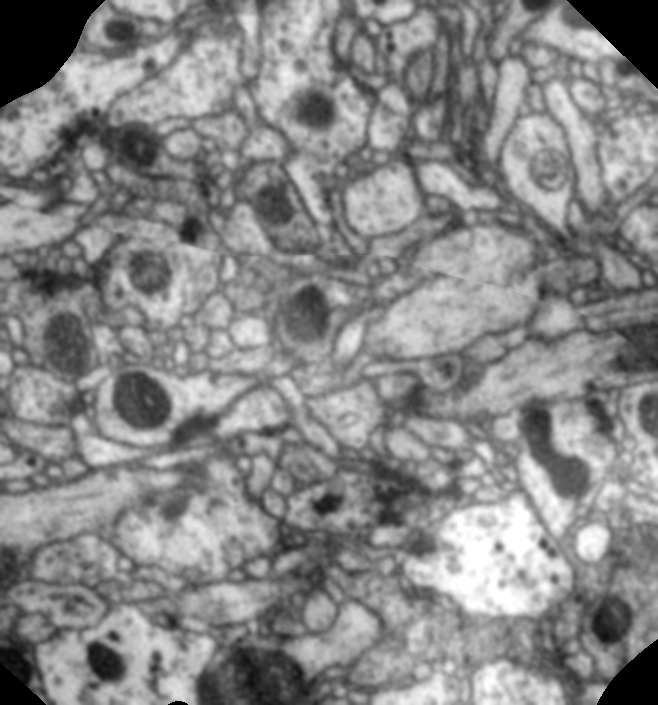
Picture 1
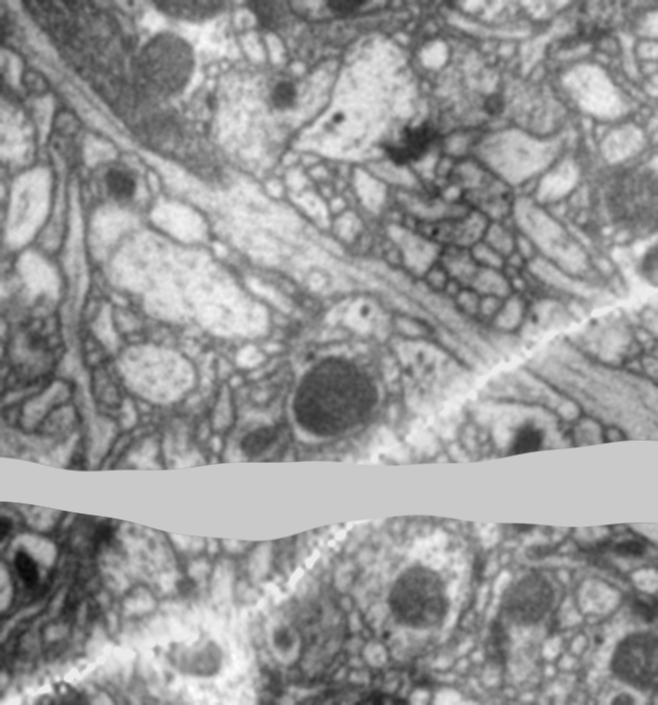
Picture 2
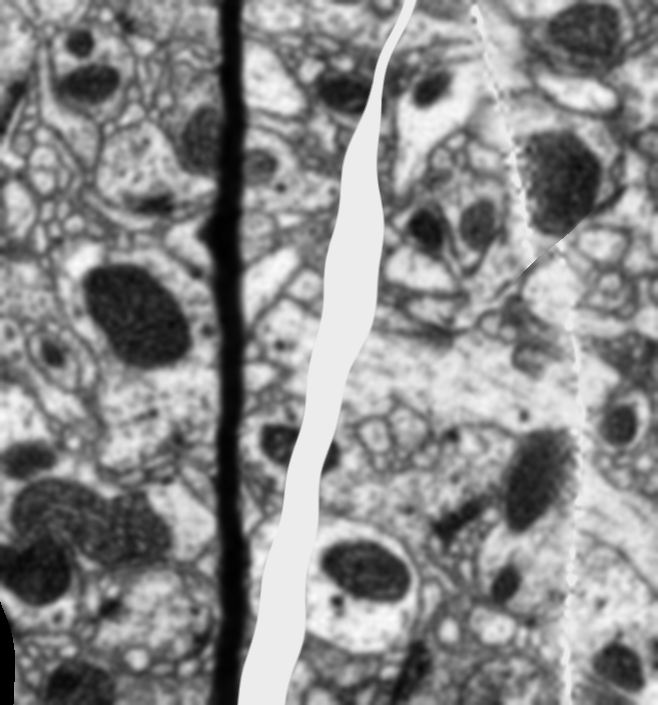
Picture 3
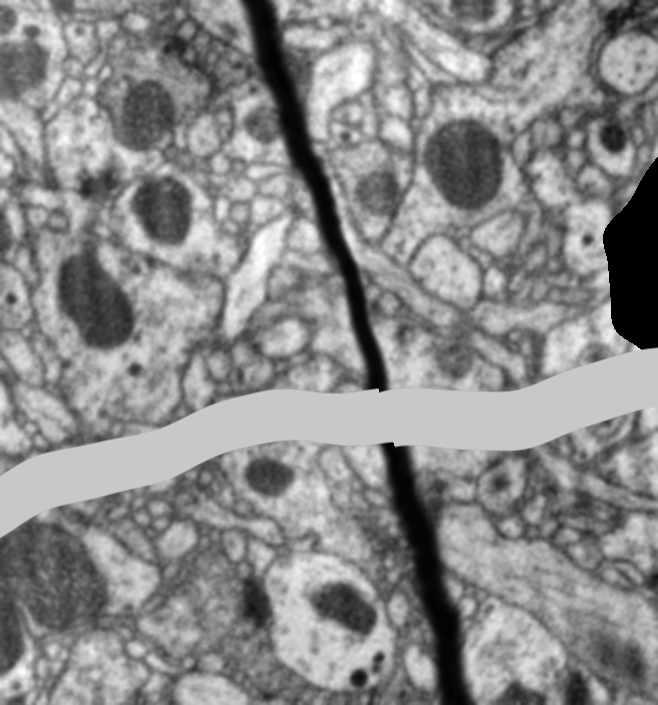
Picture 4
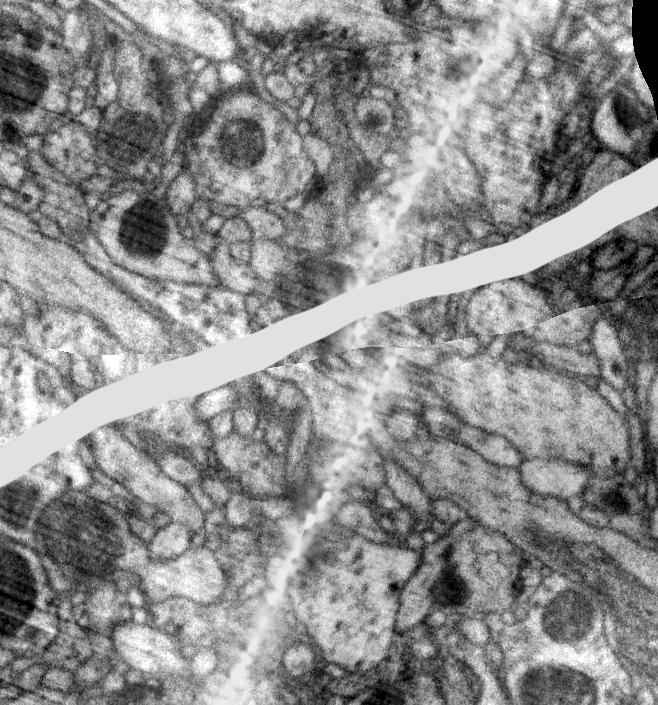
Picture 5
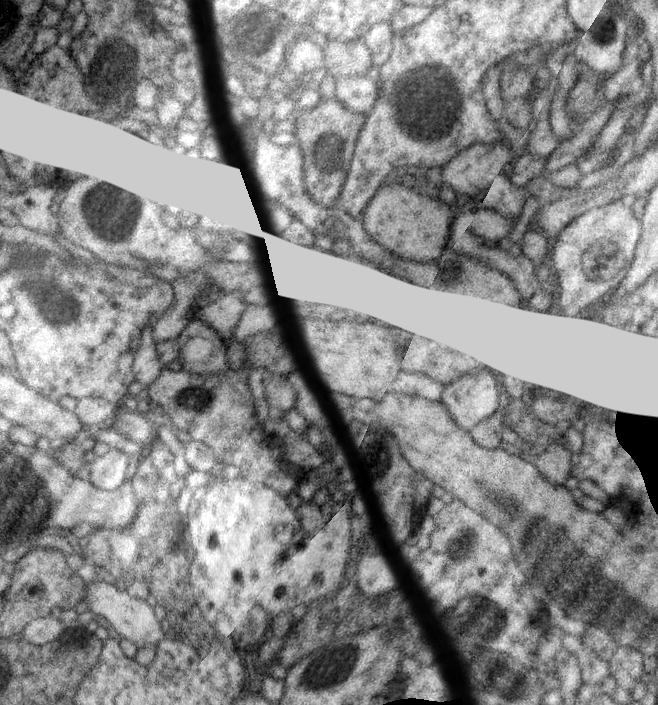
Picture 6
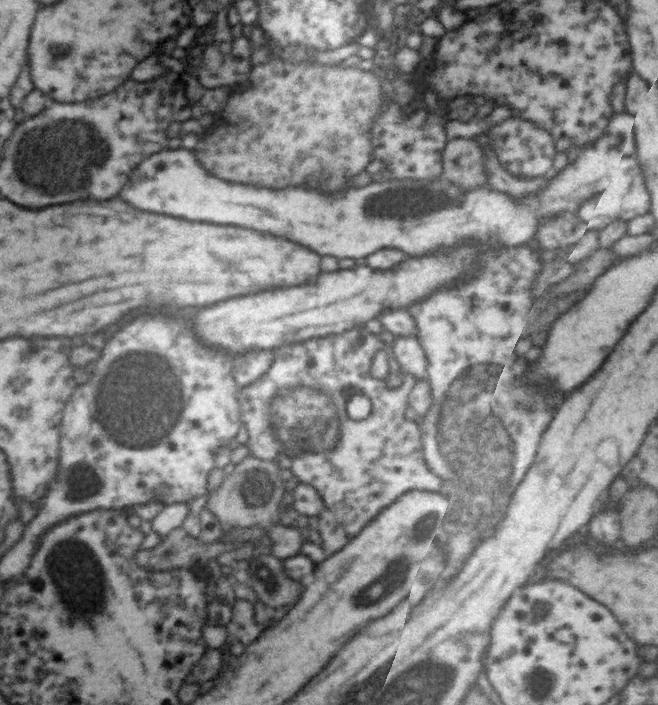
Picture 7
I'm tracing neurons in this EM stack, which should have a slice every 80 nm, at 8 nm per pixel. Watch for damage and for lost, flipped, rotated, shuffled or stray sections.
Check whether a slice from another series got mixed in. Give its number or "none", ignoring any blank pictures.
7

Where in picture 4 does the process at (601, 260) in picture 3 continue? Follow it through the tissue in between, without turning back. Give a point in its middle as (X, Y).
(500, 238)

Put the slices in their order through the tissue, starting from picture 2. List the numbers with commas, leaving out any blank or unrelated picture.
2, 5, 1, 6, 4, 3

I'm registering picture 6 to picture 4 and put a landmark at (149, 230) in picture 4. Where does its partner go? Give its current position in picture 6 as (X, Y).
(98, 226)

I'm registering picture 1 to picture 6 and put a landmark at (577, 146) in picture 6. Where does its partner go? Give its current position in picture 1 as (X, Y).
(451, 94)

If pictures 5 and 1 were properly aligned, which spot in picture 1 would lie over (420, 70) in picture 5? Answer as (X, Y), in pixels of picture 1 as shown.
(180, 85)

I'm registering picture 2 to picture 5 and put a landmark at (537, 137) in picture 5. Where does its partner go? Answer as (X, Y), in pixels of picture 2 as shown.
(108, 552)

